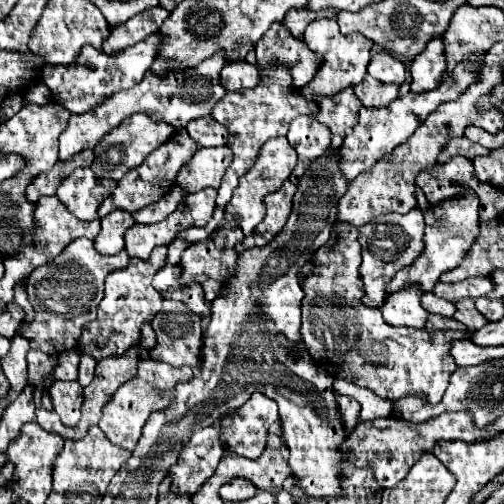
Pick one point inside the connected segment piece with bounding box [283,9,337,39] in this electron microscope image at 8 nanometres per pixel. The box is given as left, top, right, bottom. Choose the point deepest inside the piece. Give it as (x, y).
(297, 19)

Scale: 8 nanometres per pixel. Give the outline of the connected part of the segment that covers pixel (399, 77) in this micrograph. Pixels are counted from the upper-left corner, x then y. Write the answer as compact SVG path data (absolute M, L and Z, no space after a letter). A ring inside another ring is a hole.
M377 53L371 57L369 75L383 83L403 83L405 81L405 65L391 57L389 53Z

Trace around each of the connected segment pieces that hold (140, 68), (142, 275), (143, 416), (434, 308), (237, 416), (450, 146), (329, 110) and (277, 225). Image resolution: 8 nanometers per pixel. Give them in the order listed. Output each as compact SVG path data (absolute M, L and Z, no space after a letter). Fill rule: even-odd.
M157 33L147 37L147 41L139 41L139 45L133 45L131 49L123 49L123 53L115 53L115 55L107 55L97 49L91 49L91 45L85 45L77 61L73 61L71 65L45 65L41 79L49 87L55 103L63 105L71 113L87 113L87 109L93 109L111 93L137 85L153 65L159 45L161 45L161 37Z
M167 246L155 247L149 260L143 261L131 258L129 265L125 269L119 269L119 271L107 275L105 297L99 303L99 309L97 309L97 317L99 319L95 319L93 323L89 323L87 329L83 329L83 349L81 351L93 355L95 359L103 359L103 357L109 357L109 355L121 355L129 347L139 345L141 325L145 321L153 319L161 309L161 301L163 299L153 289L151 280L155 273L165 266L166 259ZM87 331L89 331L89 335L87 335Z
M141 359L139 367L137 367L137 375L131 381L123 383L115 391L111 401L103 407L99 429L107 435L107 439L113 445L119 445L127 451L133 451L139 437L141 437L141 429L143 429L145 421L149 419L149 415L153 411L163 409L165 405L171 403L173 387L179 381L187 381L187 367L171 367L167 363L159 363L153 359Z
M423 293L421 297L421 305L423 309L427 309L429 313L437 313L437 315L443 315L443 317L451 317L455 313L455 305L445 301L445 299L439 299L435 297L433 293Z
M255 391L241 409L221 421L223 447L247 459L259 457L263 453L263 447L267 445L265 433L269 433L269 427L275 423L275 419L277 403Z
M457 137L457 139L447 139L443 151L437 157L437 163L445 163L449 157L455 157L455 155L463 155L467 159L475 159L475 157L487 155L487 153L489 153L489 149L469 141L467 137Z
M353 87L343 89L343 93L337 93L335 97L323 97L323 101L319 101L315 119L327 125L333 135L345 137L355 127L361 107L363 103L355 97Z
M285 181L279 191L271 193L263 199L267 215L257 225L255 233L259 233L259 235L271 233L275 237L275 233L279 233L279 229L283 229L283 225L287 223L287 217L291 213L291 199L293 199L295 191L297 191L297 187L291 181Z

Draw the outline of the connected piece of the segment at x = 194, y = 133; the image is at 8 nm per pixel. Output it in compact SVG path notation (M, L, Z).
M211 115L191 121L185 129L191 135L191 139L201 147L227 145L227 129L221 123L217 123Z

